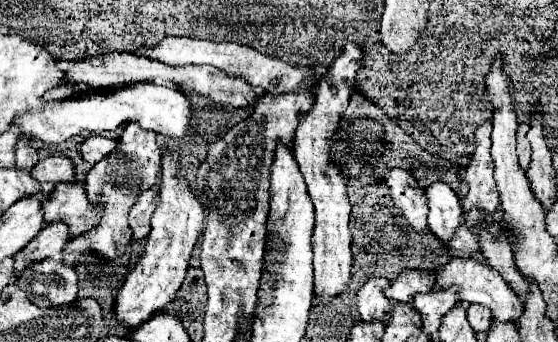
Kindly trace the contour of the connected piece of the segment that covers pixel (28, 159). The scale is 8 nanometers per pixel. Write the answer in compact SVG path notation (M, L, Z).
M20 137L16 143L16 167L30 171L38 163L38 151L28 145L26 137Z

